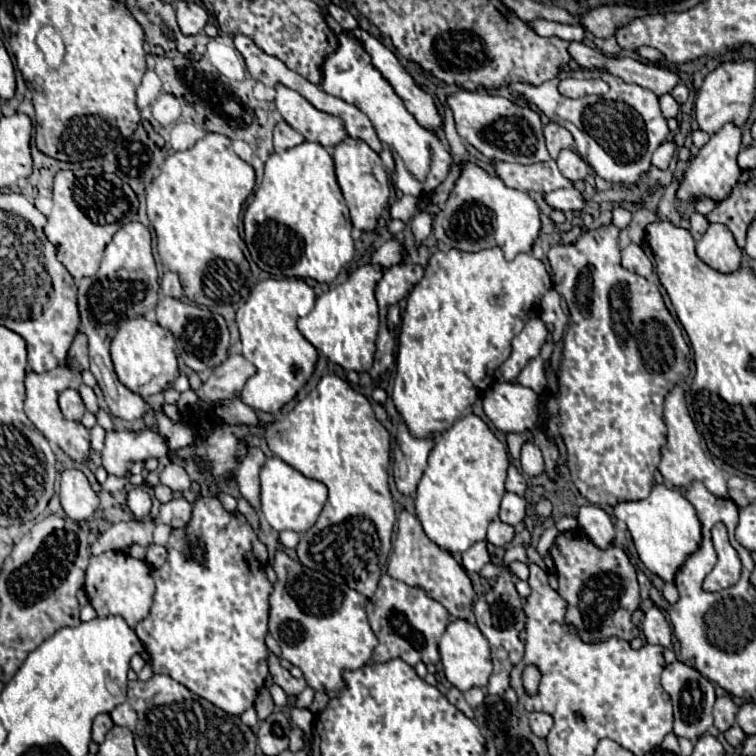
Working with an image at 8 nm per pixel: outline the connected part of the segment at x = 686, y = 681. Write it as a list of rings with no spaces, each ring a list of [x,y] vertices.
[[[673,662],[667,664],[661,676],[661,686],[665,688],[665,692],[671,696],[673,700],[673,712],[675,712],[675,722],[673,722],[673,732],[679,738],[687,738],[691,742],[697,742],[701,736],[705,736],[709,732],[709,728],[713,726],[713,704],[715,704],[715,688],[713,684],[703,678],[699,672],[695,672],[695,668],[691,668],[685,662]]]

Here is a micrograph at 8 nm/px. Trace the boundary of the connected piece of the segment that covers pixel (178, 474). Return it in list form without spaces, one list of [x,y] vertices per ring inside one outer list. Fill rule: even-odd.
[[[169,462],[169,464],[163,468],[163,472],[161,472],[159,478],[161,478],[161,484],[165,484],[165,486],[169,486],[171,490],[177,490],[177,492],[185,492],[185,490],[191,486],[191,480],[189,480],[187,472],[183,470],[183,466],[173,464],[173,462]]]

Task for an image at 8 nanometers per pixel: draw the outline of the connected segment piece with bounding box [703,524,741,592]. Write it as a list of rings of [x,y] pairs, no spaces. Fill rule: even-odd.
[[[721,524],[713,528],[713,546],[717,550],[719,560],[703,582],[703,590],[707,590],[707,592],[719,592],[719,590],[733,586],[739,580],[739,572],[741,572],[739,554],[729,544],[727,530]]]

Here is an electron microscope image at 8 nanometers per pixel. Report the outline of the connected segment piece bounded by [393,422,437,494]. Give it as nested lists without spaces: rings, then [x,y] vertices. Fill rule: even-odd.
[[[399,422],[397,432],[397,448],[395,448],[395,464],[393,476],[395,484],[403,494],[413,494],[425,468],[427,456],[433,448],[433,438],[437,434],[429,434],[425,438],[415,438],[405,422]]]

